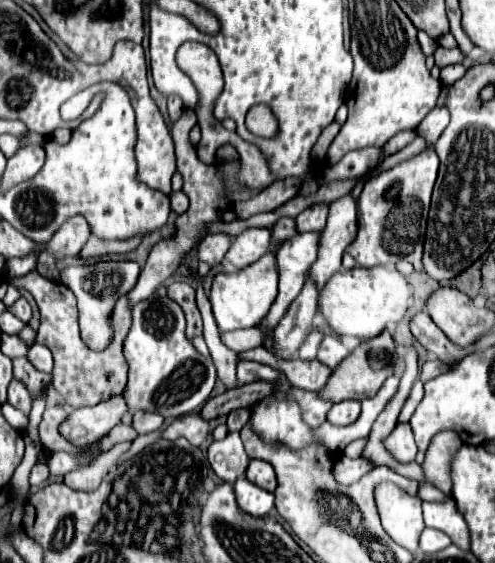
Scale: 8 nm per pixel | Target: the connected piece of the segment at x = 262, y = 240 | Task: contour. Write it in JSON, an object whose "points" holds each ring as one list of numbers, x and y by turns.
{"points":[[247,229,233,239,225,259,237,269,243,269,269,251,269,237,269,229]]}

